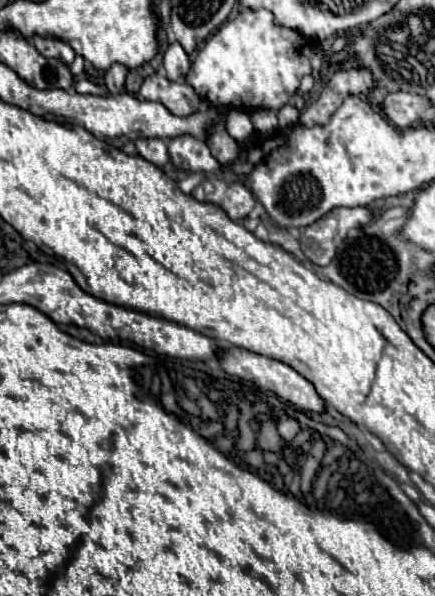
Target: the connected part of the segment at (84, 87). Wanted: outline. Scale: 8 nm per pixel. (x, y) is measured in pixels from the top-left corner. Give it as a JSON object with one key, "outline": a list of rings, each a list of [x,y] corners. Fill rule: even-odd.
{"outline":[[[85,78],[77,80],[77,82],[73,84],[73,88],[75,88],[75,90],[79,92],[79,94],[107,94],[105,86],[99,86],[99,84],[93,84],[93,82],[85,80]]]}

